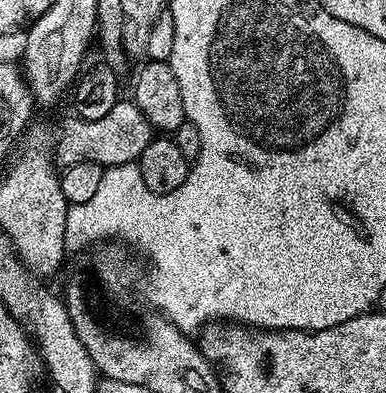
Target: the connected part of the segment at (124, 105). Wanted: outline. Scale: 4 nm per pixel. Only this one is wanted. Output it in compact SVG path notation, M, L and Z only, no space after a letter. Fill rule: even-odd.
M120 98L113 110L96 120L70 119L64 122L63 129L59 132L55 152L53 144L53 159L60 169L77 166L77 162L93 162L105 170L122 164L131 166L138 161L145 146L149 146L153 138L151 123L131 98Z

